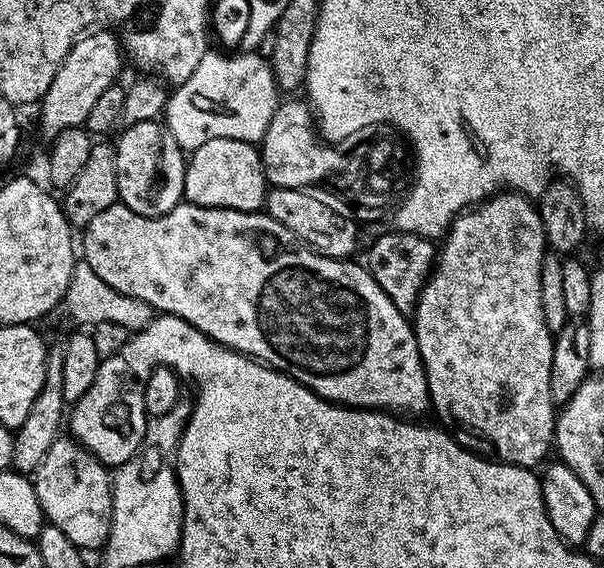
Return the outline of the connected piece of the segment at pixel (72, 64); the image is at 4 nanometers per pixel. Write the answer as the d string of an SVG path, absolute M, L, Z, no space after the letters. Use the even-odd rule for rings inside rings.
M100 28L81 36L70 48L66 60L62 60L50 88L38 106L40 126L48 136L55 136L71 126L84 126L86 116L90 116L90 108L94 108L98 96L102 96L106 88L117 85L120 58L122 62L122 42L108 30L111 29Z

